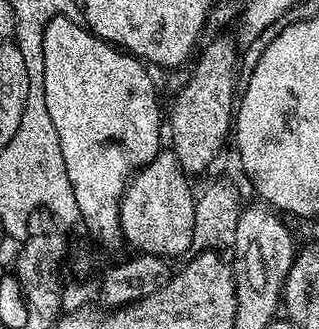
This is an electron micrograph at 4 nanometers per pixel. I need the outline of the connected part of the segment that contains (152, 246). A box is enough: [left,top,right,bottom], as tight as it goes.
[121,150,195,257]

